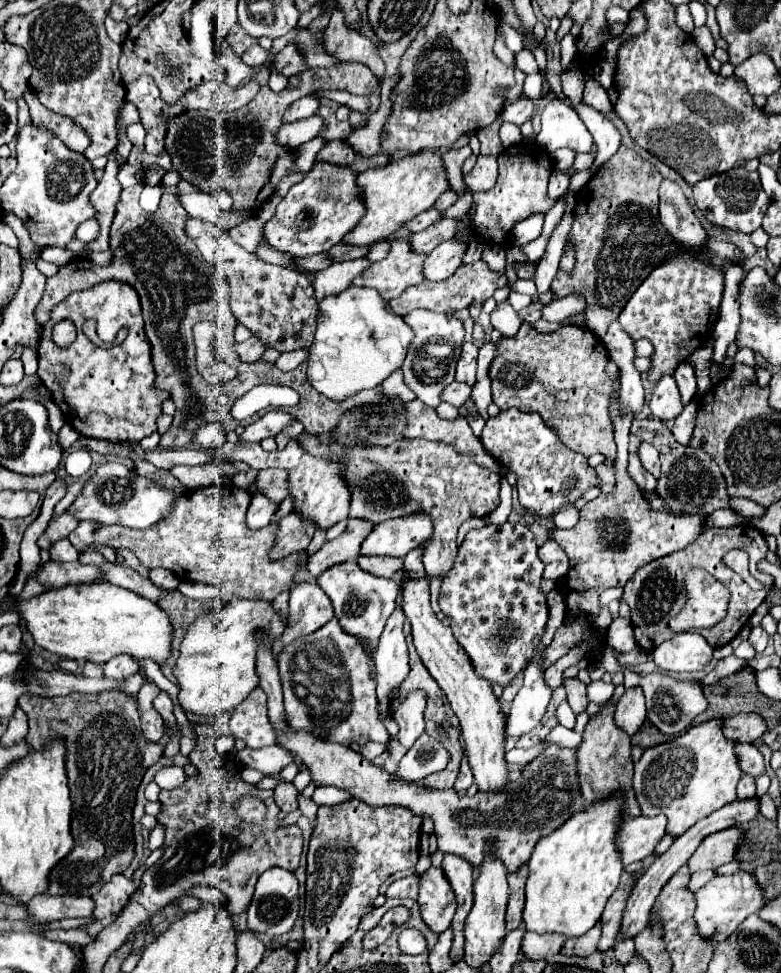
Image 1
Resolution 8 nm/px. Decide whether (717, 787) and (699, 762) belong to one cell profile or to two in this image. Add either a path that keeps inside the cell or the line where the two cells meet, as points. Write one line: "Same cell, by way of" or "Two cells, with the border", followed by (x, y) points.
Same cell, by way of (716, 787)

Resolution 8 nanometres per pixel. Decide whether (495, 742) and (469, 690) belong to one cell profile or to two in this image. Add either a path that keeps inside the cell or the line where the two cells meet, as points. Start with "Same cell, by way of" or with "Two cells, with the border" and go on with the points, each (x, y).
Same cell, by way of (481, 718)

